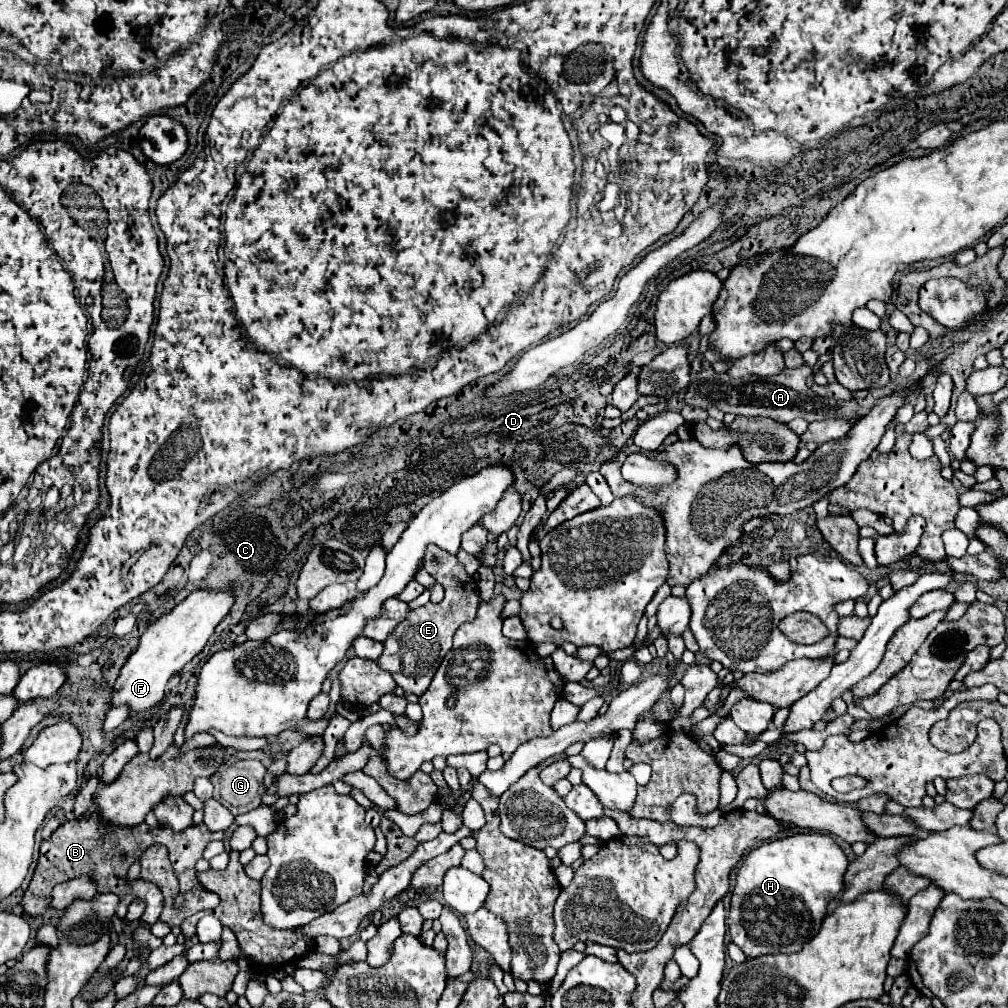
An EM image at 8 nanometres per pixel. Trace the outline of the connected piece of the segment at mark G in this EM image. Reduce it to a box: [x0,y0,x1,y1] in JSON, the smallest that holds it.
[210,759,266,817]

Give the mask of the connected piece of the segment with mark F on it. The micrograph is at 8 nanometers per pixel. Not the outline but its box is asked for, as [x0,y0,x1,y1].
[110,591,234,713]

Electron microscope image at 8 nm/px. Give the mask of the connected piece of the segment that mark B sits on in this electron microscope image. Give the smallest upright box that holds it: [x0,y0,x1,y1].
[22,813,224,925]

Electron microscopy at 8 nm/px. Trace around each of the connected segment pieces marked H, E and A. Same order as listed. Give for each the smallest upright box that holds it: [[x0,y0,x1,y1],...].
[[728,833,848,959],[378,545,480,697],[684,365,858,423]]

